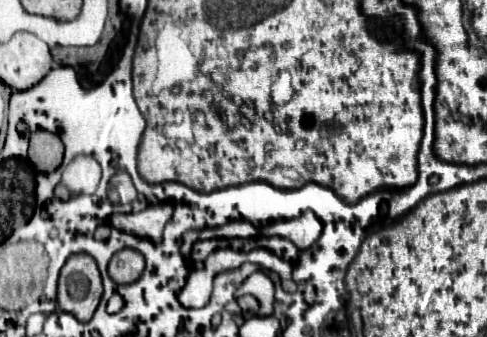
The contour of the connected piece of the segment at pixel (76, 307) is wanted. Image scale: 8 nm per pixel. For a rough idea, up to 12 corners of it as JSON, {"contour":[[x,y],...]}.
{"contour":[[70,255],[58,279],[58,305],[90,321],[102,297],[96,261]]}

